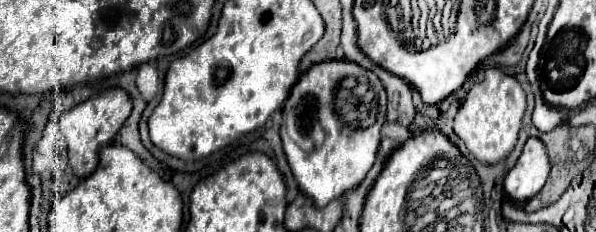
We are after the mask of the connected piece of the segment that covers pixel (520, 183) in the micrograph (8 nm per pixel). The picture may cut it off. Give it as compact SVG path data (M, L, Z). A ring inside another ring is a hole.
M529 138L517 164L505 176L505 192L515 202L527 202L545 184L551 170L551 162L545 144L539 138Z

